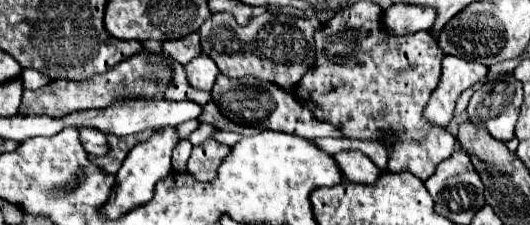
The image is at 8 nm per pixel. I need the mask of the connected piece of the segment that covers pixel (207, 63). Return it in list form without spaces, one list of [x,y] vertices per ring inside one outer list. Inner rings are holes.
[[[199,54],[197,58],[193,58],[189,64],[185,64],[185,70],[189,84],[199,90],[211,90],[219,74],[215,62],[207,54]]]

